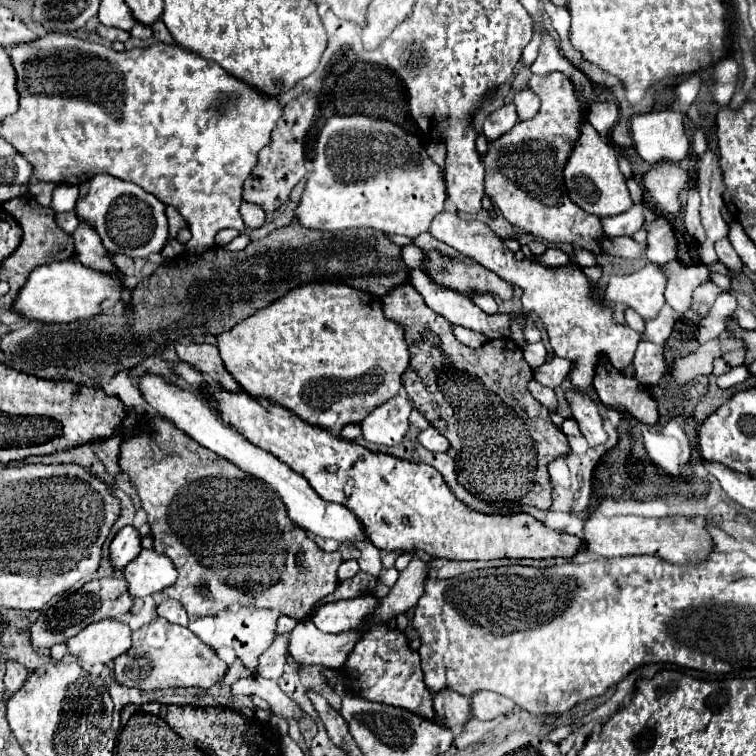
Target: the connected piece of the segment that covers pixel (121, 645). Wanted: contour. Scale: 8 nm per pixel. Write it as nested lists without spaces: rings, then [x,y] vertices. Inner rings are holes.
[[[117,620],[95,622],[95,624],[87,626],[85,630],[81,630],[75,638],[69,638],[67,648],[73,656],[79,656],[81,664],[99,664],[99,662],[107,664],[131,648],[131,630],[127,624],[121,624]]]

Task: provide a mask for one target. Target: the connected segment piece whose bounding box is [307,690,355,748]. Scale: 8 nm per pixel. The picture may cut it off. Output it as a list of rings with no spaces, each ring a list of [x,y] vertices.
[[[307,690],[307,696],[309,700],[313,702],[313,708],[317,710],[321,722],[325,724],[325,730],[329,734],[329,738],[337,744],[337,746],[347,746],[347,748],[353,748],[353,738],[349,736],[349,730],[347,730],[347,724],[345,720],[327,704],[327,700],[321,696],[321,694],[315,694],[313,690]]]

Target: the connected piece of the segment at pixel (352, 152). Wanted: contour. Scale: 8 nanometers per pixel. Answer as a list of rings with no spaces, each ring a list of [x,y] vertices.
[[[333,116],[321,130],[317,140],[317,154],[313,160],[315,168],[305,182],[301,202],[295,210],[295,218],[301,226],[333,232],[347,228],[373,228],[383,234],[419,236],[429,232],[431,218],[443,212],[447,190],[443,182],[443,170],[429,158],[423,142],[405,132],[401,126],[373,116]]]

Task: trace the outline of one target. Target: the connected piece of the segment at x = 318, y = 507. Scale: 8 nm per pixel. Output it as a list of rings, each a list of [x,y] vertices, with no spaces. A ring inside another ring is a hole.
[[[149,374],[141,378],[141,392],[143,392],[143,398],[151,404],[151,408],[155,412],[169,418],[179,430],[183,430],[195,442],[199,442],[201,446],[213,450],[215,454],[231,460],[235,466],[239,466],[247,474],[257,476],[263,482],[267,482],[281,496],[281,500],[285,502],[289,518],[293,522],[297,522],[301,528],[313,532],[315,536],[333,538],[333,540],[339,540],[339,542],[355,542],[355,540],[365,540],[367,538],[365,532],[363,532],[361,522],[355,518],[353,512],[349,512],[341,504],[331,504],[331,502],[321,500],[317,496],[317,492],[309,486],[309,482],[303,476],[293,472],[287,464],[283,464],[273,454],[265,452],[263,448],[259,448],[259,446],[255,446],[251,442],[247,442],[241,434],[237,434],[229,426],[223,426],[221,420],[215,416],[215,412],[197,394],[193,394],[189,390],[183,390],[179,386],[173,386],[173,384],[165,384],[163,378],[149,376]]]

